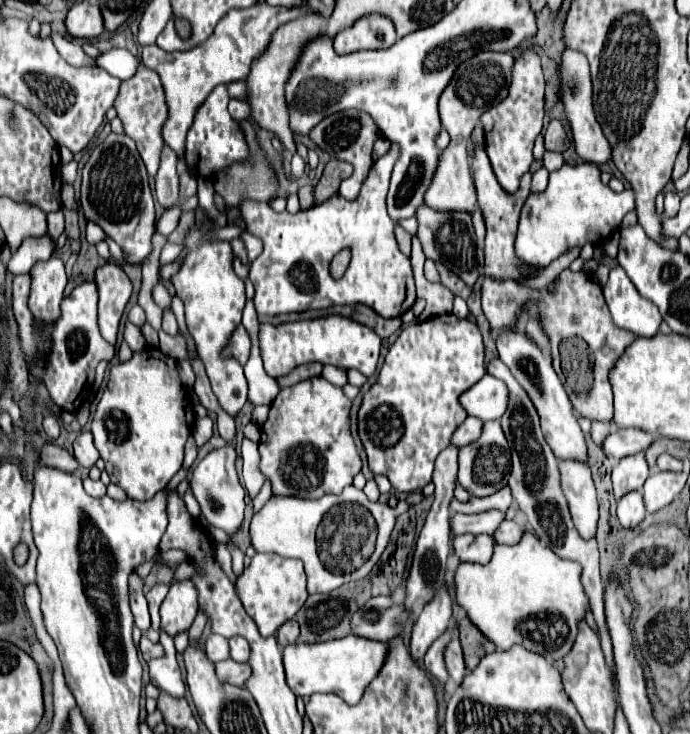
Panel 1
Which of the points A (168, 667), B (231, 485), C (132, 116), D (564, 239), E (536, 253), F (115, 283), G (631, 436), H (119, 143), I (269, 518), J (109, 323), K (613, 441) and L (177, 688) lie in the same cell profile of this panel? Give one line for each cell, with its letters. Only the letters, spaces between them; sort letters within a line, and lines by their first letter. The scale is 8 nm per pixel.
A L
B
C
D E
F J
G K
H
I

